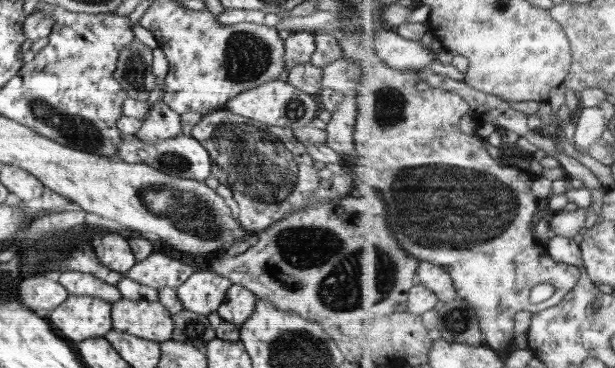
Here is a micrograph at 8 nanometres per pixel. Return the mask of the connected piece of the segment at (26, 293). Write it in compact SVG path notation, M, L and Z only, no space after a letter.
M38 274L26 277L19 287L19 295L27 309L49 311L68 298L68 291L58 282L55 275Z

